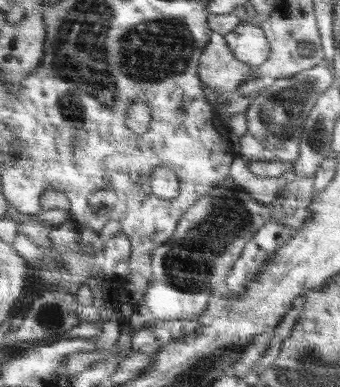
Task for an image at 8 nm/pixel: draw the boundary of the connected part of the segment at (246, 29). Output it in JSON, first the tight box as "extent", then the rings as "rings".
{"extent":[222,23,270,66],"rings":[[[241,23],[235,30],[222,36],[231,50],[231,57],[236,62],[259,66],[270,55],[270,46],[261,28]]]}

